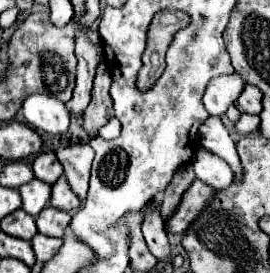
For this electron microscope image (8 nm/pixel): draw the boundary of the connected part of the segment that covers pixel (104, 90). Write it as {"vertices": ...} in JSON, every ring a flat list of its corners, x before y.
{"vertices":[[103,61,97,67,91,103,83,113,83,127,87,129,87,133,91,137,95,137,97,129,113,117,113,101,111,101,111,95,109,95,109,87,111,87,111,73,109,73,107,63]]}

